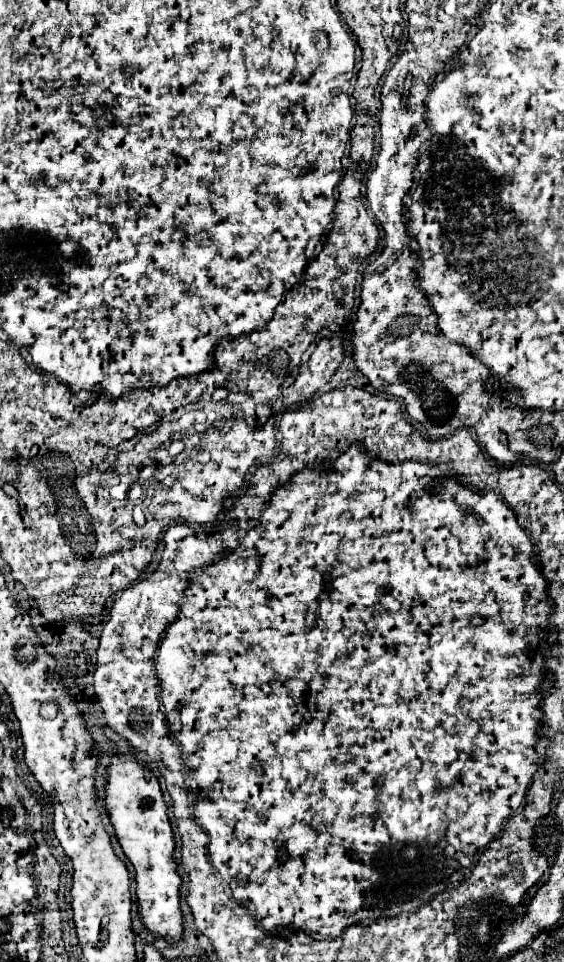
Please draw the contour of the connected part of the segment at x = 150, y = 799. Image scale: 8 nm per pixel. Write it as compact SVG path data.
M130 756L110 758L110 768L108 768L108 786L106 786L106 806L110 810L110 820L116 828L118 842L126 854L126 858L132 862L136 870L136 896L138 896L138 918L144 922L144 928L150 930L154 936L162 936L170 946L182 940L182 910L180 910L180 886L182 878L176 868L174 860L174 834L170 828L170 820L166 814L166 804L160 792L158 778L148 776L142 764L136 764Z

